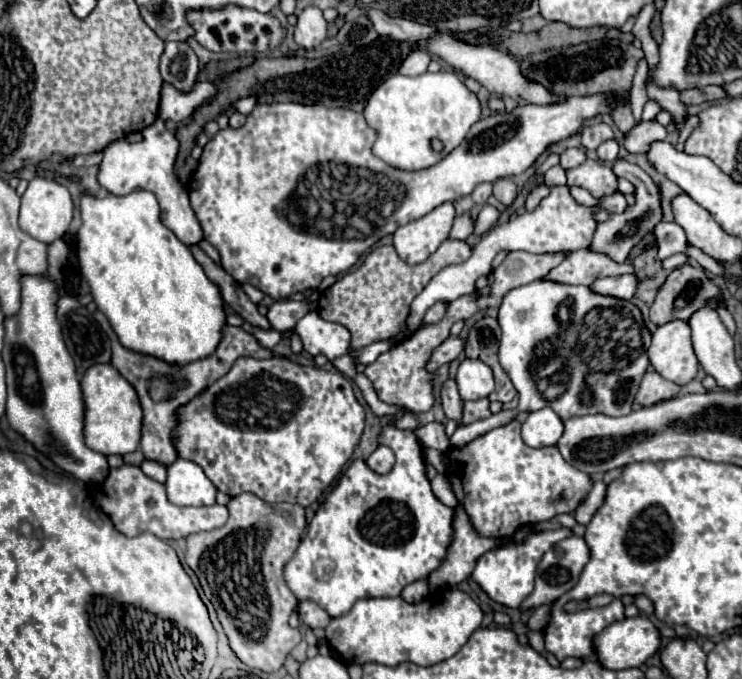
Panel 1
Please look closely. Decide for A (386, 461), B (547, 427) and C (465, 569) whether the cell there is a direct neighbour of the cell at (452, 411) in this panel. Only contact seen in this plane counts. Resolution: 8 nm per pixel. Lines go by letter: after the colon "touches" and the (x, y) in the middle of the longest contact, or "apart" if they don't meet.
A: apart
B: apart
C: apart

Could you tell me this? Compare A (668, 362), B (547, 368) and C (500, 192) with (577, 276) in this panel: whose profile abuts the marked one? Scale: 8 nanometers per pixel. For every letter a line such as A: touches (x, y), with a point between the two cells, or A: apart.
A: apart
B: touches (567, 283)
C: apart

